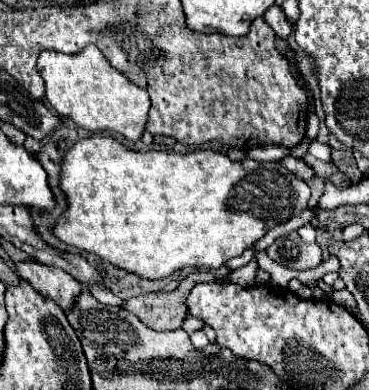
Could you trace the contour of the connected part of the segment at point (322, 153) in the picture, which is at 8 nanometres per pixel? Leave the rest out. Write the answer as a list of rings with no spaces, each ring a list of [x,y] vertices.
[[[312,140],[310,146],[308,146],[308,154],[312,154],[314,158],[318,158],[318,160],[322,160],[322,162],[330,162],[330,160],[332,160],[332,158],[330,158],[330,152],[332,152],[332,148],[330,148],[328,144],[318,142],[318,140]]]

